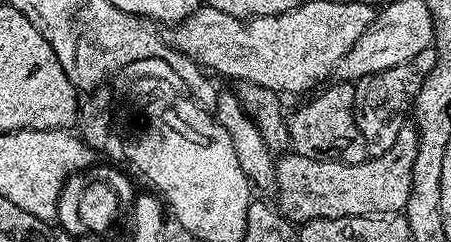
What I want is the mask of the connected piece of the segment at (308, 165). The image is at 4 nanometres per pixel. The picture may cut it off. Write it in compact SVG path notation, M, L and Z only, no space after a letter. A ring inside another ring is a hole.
M405 127L399 132L397 143L393 143L385 155L368 157L361 163L318 161L288 151L275 163L273 193L279 196L277 208L292 223L403 213L413 187L413 163L417 159L418 146L419 134L414 128Z

